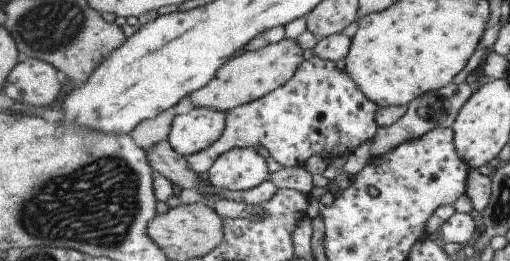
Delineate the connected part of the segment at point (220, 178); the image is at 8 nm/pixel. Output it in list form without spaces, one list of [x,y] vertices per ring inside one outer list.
[[[233,148],[218,157],[213,167],[209,170],[209,180],[214,187],[226,190],[250,190],[263,182],[270,180],[272,176],[269,169],[269,161],[255,148]]]

